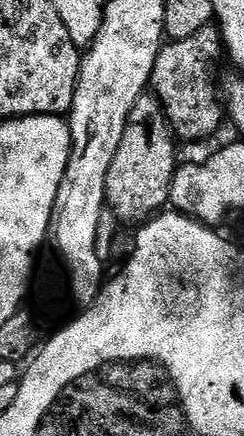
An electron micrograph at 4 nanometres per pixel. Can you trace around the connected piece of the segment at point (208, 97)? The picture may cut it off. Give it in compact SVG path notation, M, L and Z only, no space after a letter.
M209 24L201 27L197 35L189 35L189 39L168 40L157 55L157 63L153 63L150 92L161 103L172 134L180 142L203 141L225 125L224 102L216 78L211 78L211 61L224 53L222 32Z

